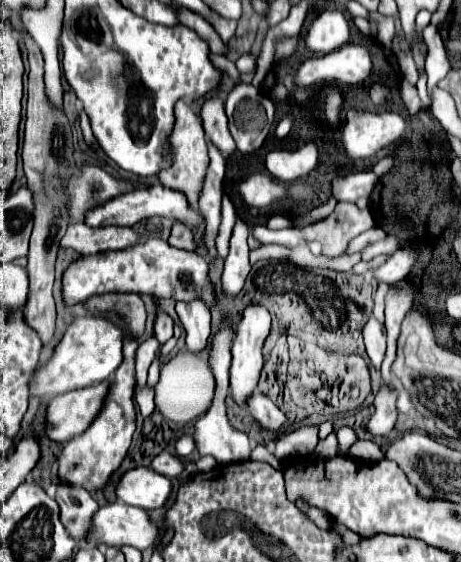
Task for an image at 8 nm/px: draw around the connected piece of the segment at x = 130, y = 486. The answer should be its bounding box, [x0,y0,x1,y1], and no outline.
[115,466,171,510]

